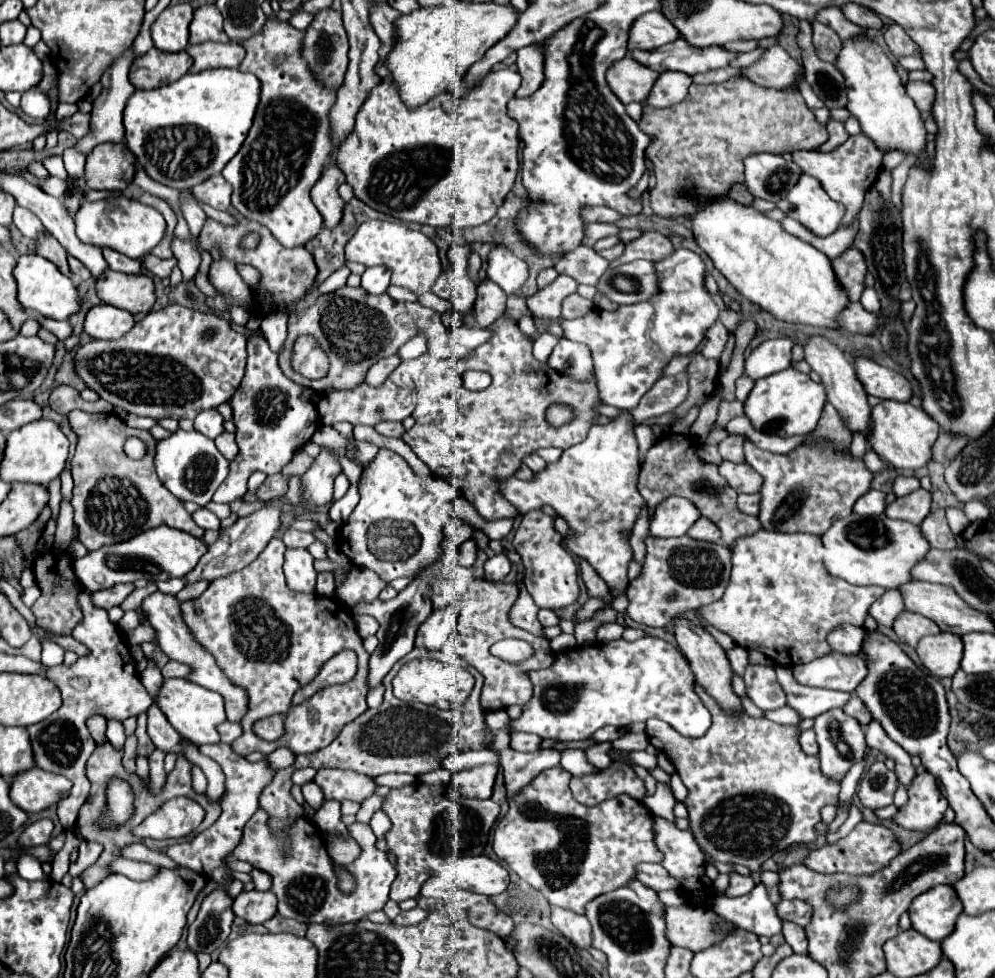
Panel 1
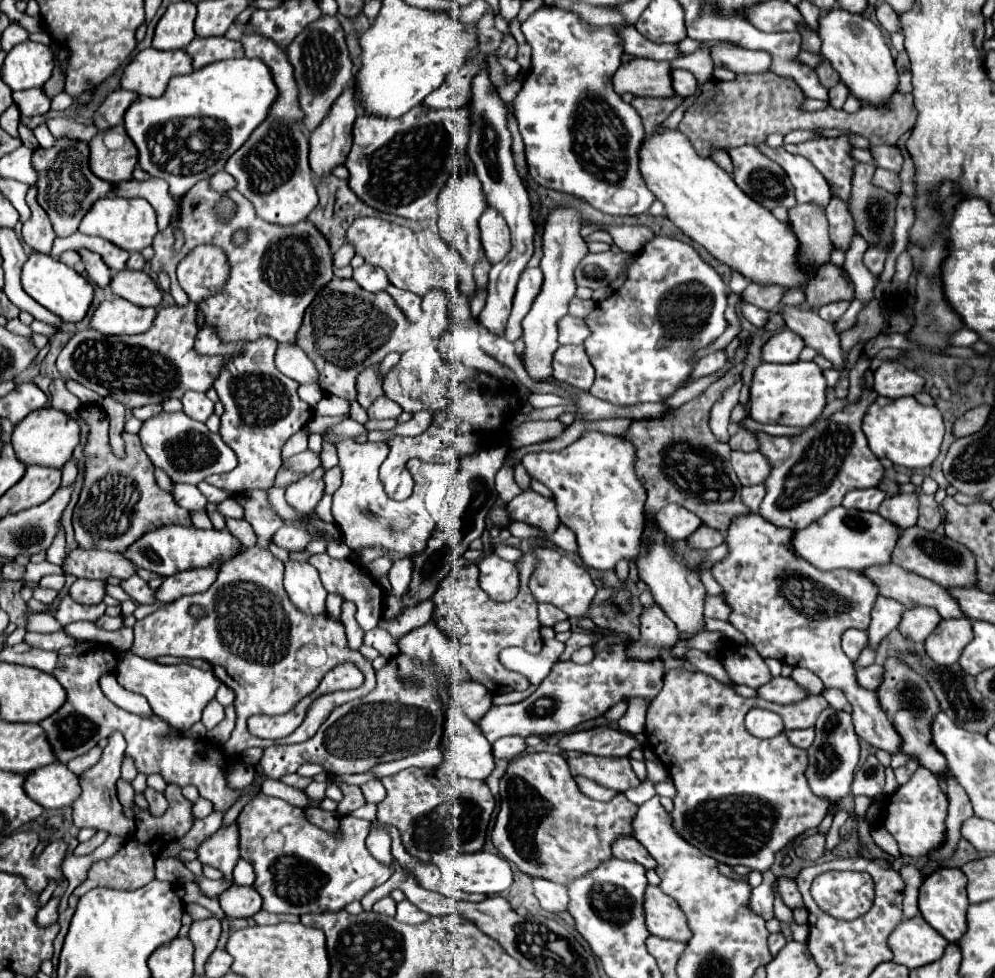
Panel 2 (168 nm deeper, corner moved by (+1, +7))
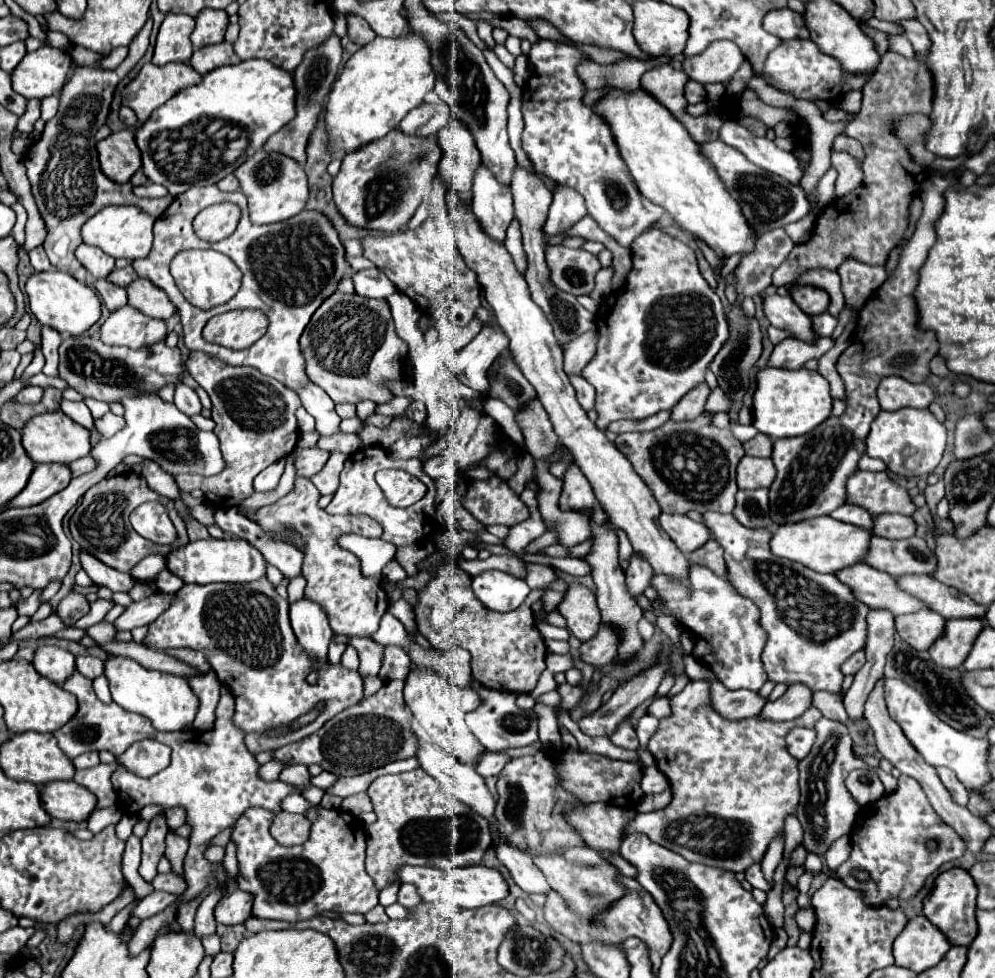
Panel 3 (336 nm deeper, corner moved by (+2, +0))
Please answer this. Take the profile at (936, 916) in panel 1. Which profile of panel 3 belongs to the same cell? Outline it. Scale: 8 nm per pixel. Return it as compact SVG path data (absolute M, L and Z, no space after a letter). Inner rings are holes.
M952 868L942 872L936 878L934 890L924 898L924 916L928 920L932 920L946 936L952 944L958 946L970 946L970 942L976 938L978 926L976 926L976 884L972 880L972 876L968 874L968 870L964 868Z

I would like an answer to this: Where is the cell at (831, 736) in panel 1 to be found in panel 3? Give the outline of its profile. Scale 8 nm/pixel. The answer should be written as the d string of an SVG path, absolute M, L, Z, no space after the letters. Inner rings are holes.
M820 718L816 722L816 744L812 746L812 752L800 762L800 804L796 810L796 816L804 828L804 840L802 846L806 852L812 852L820 858L826 856L828 848L834 840L840 836L852 834L852 826L856 824L860 806L856 800L848 794L844 786L844 778L854 768L864 768L864 762L854 758L852 754L852 740L848 734L848 728L840 722L832 722L828 718Z

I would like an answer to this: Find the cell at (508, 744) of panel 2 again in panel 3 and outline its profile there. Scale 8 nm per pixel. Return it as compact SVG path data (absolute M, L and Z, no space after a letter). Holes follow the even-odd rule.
M486 754L482 756L478 762L476 762L476 772L484 778L488 776L498 776L500 770L504 768L504 764L508 762L510 758L508 756L502 756L502 754Z

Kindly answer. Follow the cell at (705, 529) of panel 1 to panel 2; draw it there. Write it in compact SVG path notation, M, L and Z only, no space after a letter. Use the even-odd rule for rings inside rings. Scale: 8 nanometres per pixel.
M701 525L697 531L693 531L689 535L689 545L691 547L697 547L697 549L703 549L703 551L709 551L717 545L721 545L725 541L725 533L719 531L719 529L713 529L709 525Z

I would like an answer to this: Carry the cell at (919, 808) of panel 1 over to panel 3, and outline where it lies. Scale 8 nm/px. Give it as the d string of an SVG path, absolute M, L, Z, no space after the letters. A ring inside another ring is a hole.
M908 776L898 778L898 788L892 794L864 806L860 818L850 834L852 852L844 864L836 868L836 878L848 888L860 890L868 906L884 906L890 898L912 900L930 874L934 874L944 862L960 858L966 852L964 840L940 820L932 810L922 786ZM926 840L936 840L940 848L936 852L926 850ZM852 868L862 868L870 874L868 882L856 882L850 876Z

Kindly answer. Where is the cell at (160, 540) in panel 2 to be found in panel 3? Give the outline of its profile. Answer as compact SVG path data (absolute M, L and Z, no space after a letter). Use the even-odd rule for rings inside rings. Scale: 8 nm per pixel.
M198 540L174 550L168 556L168 570L178 574L186 584L210 584L210 582L254 582L266 574L266 560L258 548L246 540Z

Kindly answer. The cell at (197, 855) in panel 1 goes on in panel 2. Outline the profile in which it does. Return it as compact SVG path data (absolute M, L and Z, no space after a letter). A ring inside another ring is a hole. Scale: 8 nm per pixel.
M237 821L227 827L217 829L197 847L197 859L201 865L215 867L225 873L225 879L231 879L233 867L239 861L239 829Z

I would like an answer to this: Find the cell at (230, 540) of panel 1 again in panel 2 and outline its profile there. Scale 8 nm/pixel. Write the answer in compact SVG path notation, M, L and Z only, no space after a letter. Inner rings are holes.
M215 561L209 567L197 567L193 571L181 571L181 575L171 575L157 589L159 603L169 603L169 601L179 599L181 595L207 591L215 583L219 569L221 569L221 565L217 565L217 561Z

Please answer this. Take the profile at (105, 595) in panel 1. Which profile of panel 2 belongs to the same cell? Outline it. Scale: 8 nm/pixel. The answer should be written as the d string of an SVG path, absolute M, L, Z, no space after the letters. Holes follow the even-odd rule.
M77 579L77 581L69 587L69 593L73 595L73 599L77 599L77 603L95 605L95 603L101 603L101 601L103 601L103 597L107 595L105 587L107 587L107 583L105 583L105 581Z

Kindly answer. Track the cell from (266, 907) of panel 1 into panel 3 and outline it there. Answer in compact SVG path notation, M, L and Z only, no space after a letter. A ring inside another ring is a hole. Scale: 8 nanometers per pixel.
M228 890L214 908L218 924L244 924L252 916L252 894L242 890Z

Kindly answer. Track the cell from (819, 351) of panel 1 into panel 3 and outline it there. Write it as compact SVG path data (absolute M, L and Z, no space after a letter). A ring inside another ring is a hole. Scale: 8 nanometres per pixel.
M766 296L764 298L764 316L776 328L788 330L794 338L814 342L816 334L812 334L810 318L796 306L790 296Z

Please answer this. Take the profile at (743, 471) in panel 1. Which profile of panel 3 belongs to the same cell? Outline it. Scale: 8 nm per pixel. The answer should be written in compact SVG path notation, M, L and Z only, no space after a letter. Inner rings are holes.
M744 456L738 464L738 488L762 488L770 486L774 482L776 468L770 458L754 458L754 456Z

